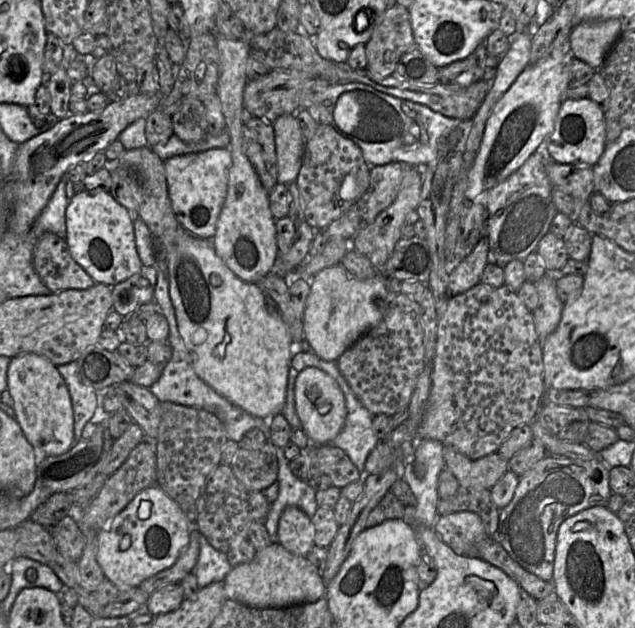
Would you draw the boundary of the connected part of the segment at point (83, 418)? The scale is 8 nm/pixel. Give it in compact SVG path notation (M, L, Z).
M72 361L57 366L69 390L74 413L74 441L81 439L82 430L94 416L98 406L98 392L79 378L78 364Z

